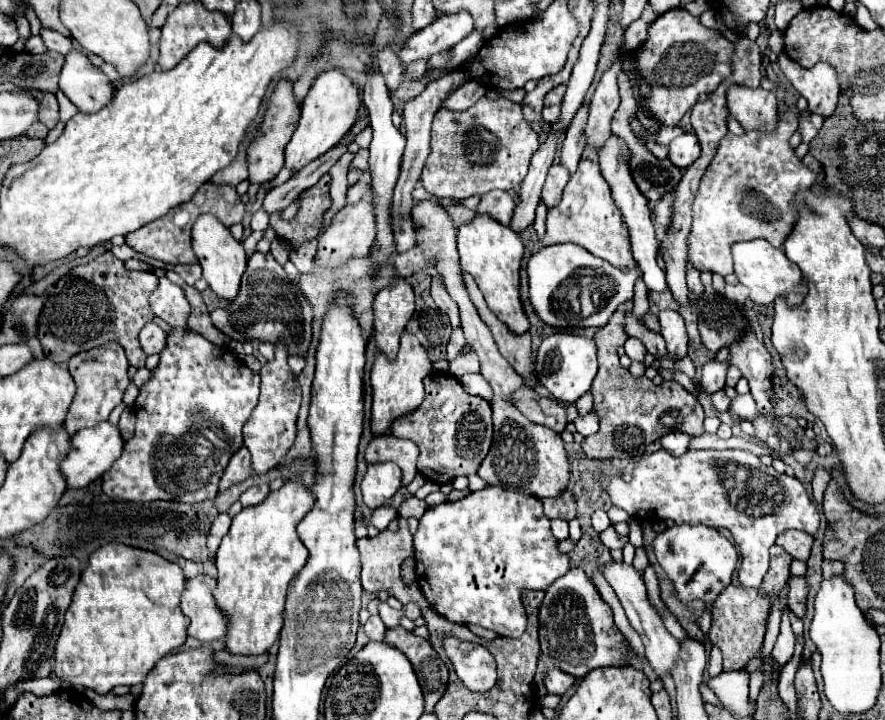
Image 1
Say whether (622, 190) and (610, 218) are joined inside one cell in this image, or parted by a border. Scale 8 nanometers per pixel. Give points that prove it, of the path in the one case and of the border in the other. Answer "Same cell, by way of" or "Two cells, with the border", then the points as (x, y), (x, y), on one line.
Two cells, with the border (598, 163), (603, 178), (607, 180), (611, 187), (615, 206), (617, 206), (623, 222), (628, 228), (632, 255), (635, 259), (636, 267)

